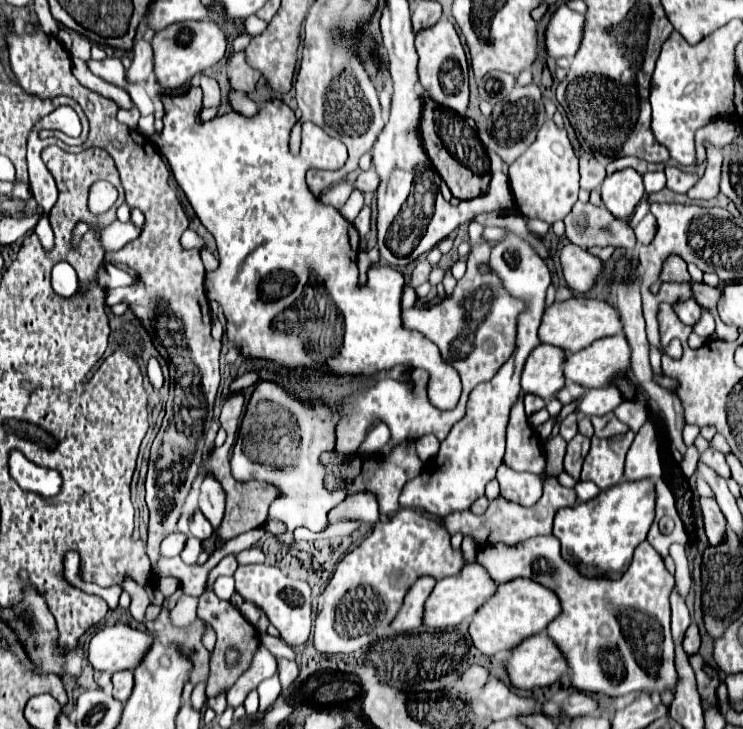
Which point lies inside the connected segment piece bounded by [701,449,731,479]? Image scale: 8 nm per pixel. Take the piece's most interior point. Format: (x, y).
(714, 459)

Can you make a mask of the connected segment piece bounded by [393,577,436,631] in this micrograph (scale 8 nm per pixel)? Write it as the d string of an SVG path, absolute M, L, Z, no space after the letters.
M421 577L413 583L413 587L409 589L409 597L405 595L405 603L403 609L397 613L393 627L395 629L413 629L413 627L421 627L423 625L423 609L425 609L425 602L432 592L436 584L433 577Z

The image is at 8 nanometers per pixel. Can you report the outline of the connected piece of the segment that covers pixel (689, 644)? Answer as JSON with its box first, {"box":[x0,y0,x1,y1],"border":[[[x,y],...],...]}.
{"box":[683,623,701,655],"border":[[[695,623],[689,625],[687,633],[685,633],[685,641],[683,641],[683,647],[689,655],[695,655],[699,651],[699,645],[701,645],[701,635],[699,635],[699,629]]]}

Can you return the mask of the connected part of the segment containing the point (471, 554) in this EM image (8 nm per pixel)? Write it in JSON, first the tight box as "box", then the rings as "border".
{"box":[461,537,479,563],"border":[[[465,537],[463,539],[463,545],[461,545],[461,549],[463,549],[463,553],[465,553],[465,559],[471,563],[471,561],[475,561],[475,555],[477,555],[477,551],[479,551],[479,545],[475,543],[475,539],[473,537]]]}

